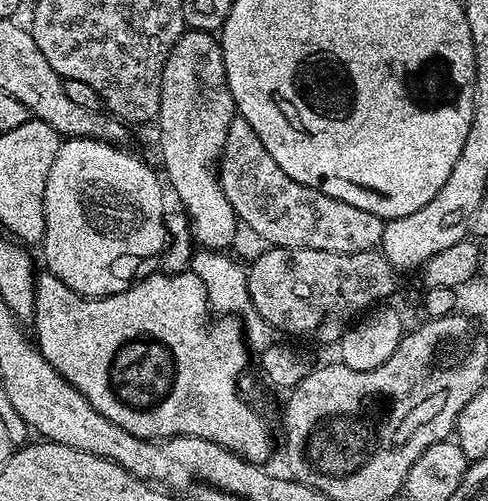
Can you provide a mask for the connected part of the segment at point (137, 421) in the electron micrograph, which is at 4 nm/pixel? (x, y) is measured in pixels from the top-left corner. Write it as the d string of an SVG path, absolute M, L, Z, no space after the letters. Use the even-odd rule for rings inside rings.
M184 268L181 274L176 274L173 278L168 274L153 272L148 277L141 278L130 288L105 298L84 298L81 294L75 294L70 288L66 288L66 284L62 284L62 280L58 280L58 276L47 272L41 273L36 280L36 299L34 300L34 316L31 325L36 326L34 341L39 346L42 357L69 384L76 386L78 392L82 392L82 396L86 396L86 400L90 400L90 404L95 410L102 412L102 416L106 416L106 420L118 424L118 428L126 428L126 432L130 432L139 438L154 438L157 440L173 438L179 434L182 436L198 436L219 446L225 446L225 448L239 454L241 458L245 458L248 462L257 464L267 463L267 458L271 456L272 430L268 427L267 420L247 402L249 399L240 390L240 379L245 376L248 370L248 354L250 355L250 347L244 337L244 327L240 319L235 316L213 317L210 313L206 288L202 284L202 280L198 280L198 276L192 273L191 269Z

